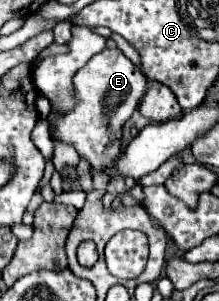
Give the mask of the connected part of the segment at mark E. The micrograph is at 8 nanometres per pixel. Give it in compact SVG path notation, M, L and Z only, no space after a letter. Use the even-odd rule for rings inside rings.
M104 49L96 53L82 69L74 75L74 89L80 103L66 115L58 115L54 121L54 137L66 143L72 143L80 157L86 157L90 169L98 169L98 165L106 165L106 161L114 161L120 153L120 137L122 125L136 111L148 79L144 73L120 51L120 49Z

